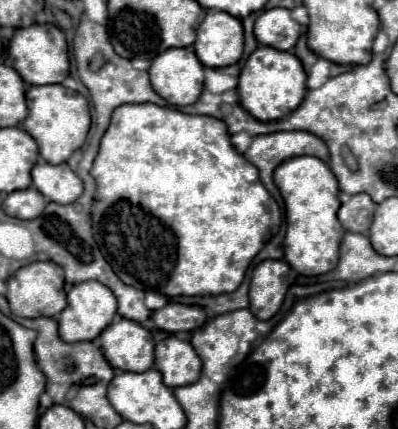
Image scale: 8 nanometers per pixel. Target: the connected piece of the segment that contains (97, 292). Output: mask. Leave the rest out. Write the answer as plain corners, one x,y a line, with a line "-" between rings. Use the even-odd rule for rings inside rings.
97,281
77,283
67,293
67,307
65,307
65,311
61,311
59,317
57,317
59,335
61,335
61,339
65,339
65,343
93,341
113,321
115,313
117,313
117,299
103,283
97,283

